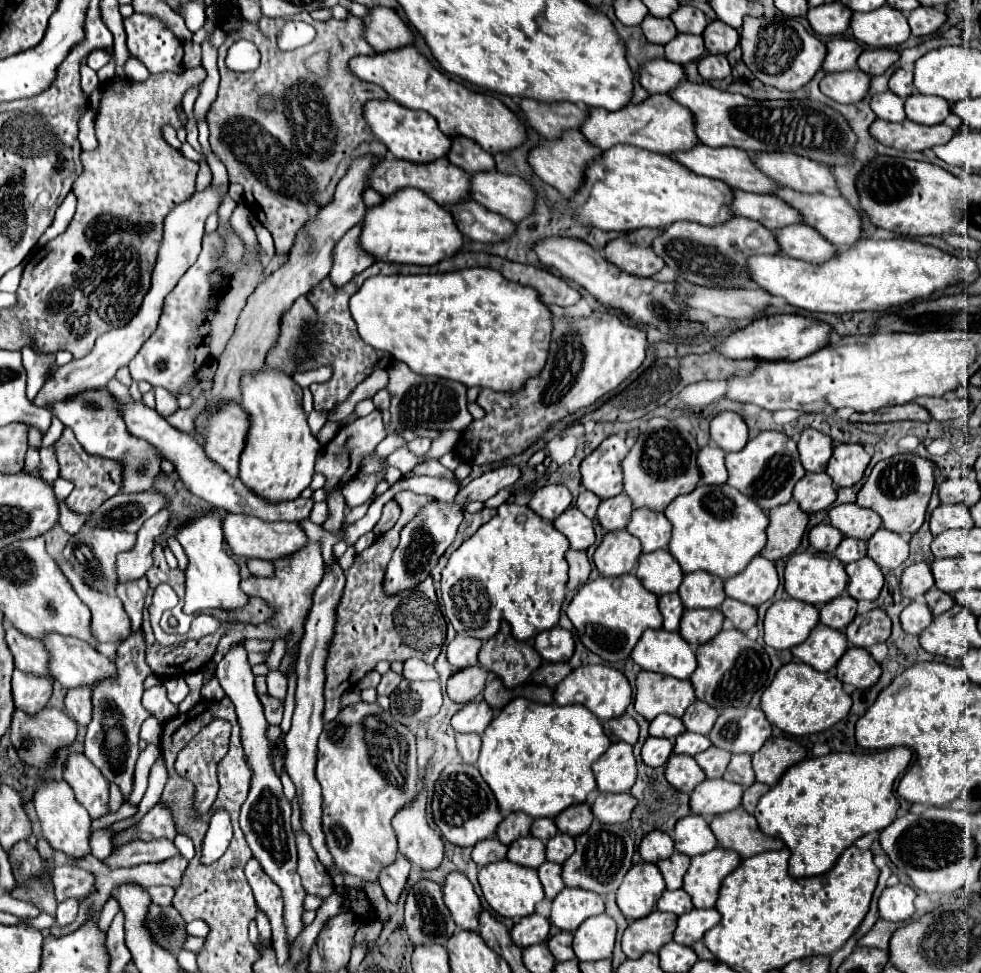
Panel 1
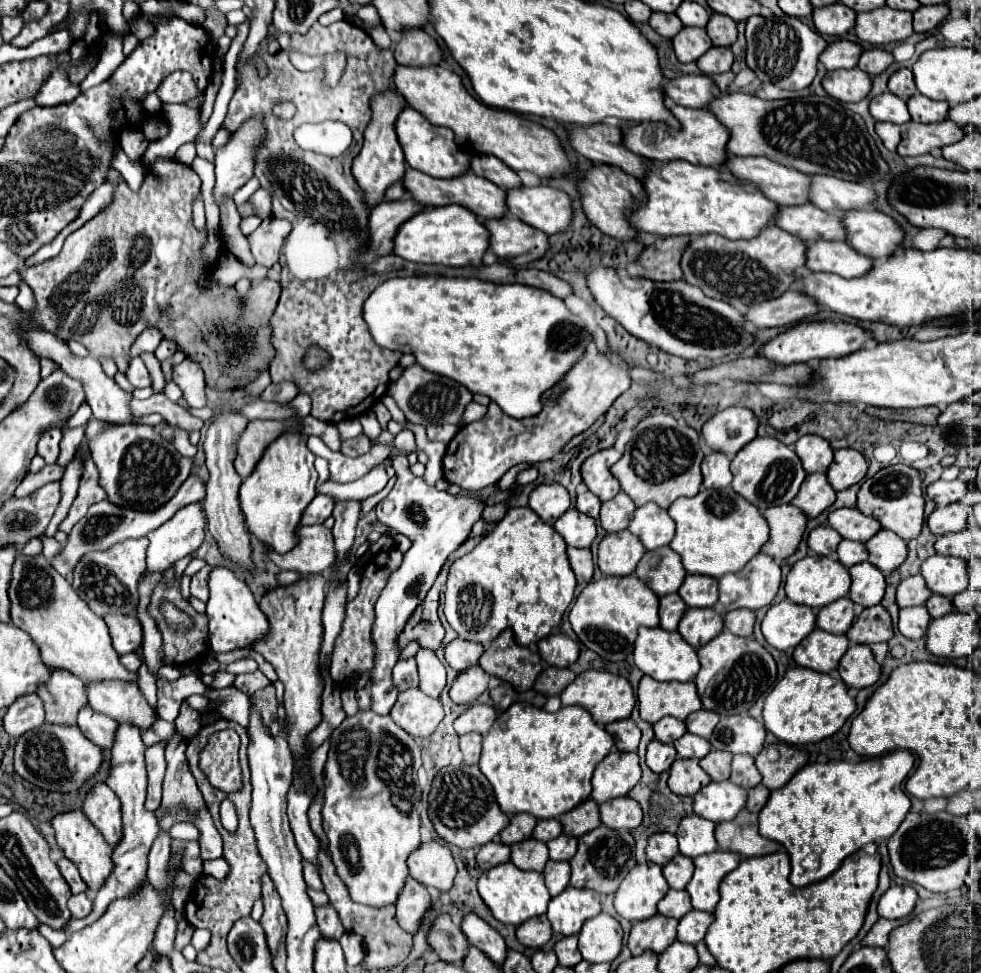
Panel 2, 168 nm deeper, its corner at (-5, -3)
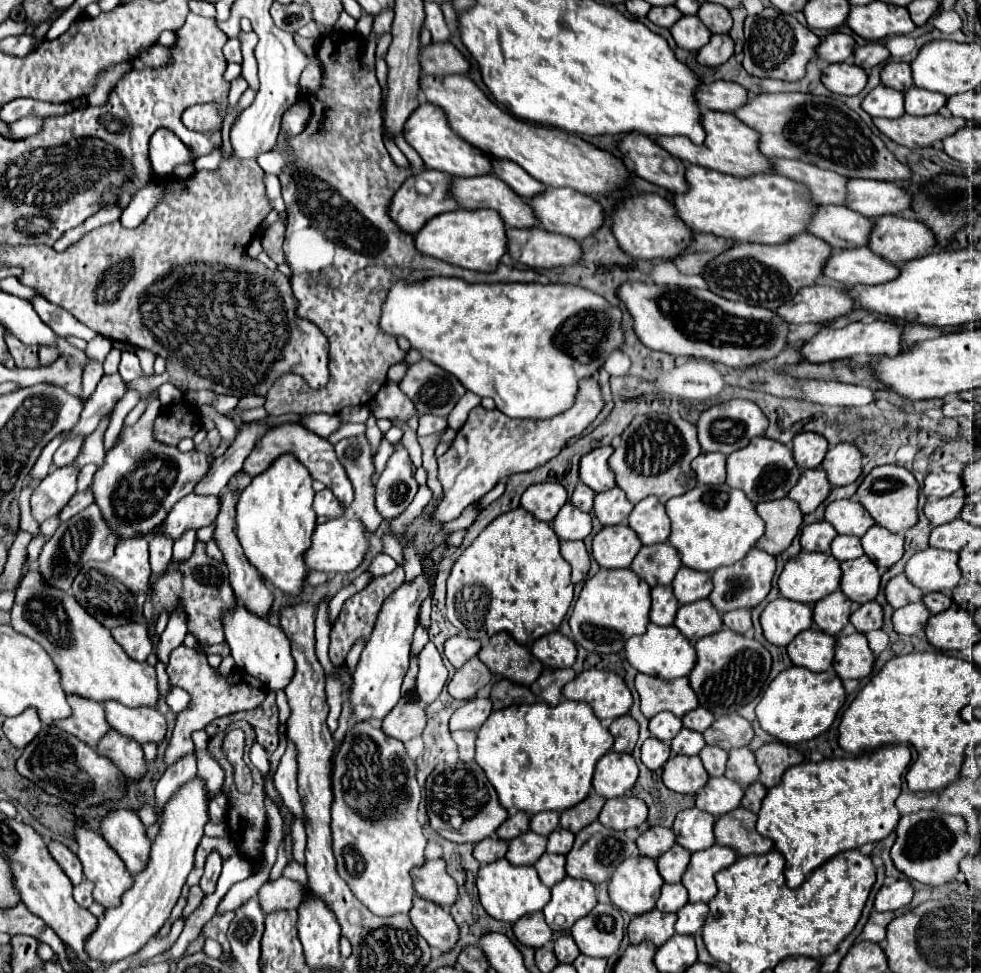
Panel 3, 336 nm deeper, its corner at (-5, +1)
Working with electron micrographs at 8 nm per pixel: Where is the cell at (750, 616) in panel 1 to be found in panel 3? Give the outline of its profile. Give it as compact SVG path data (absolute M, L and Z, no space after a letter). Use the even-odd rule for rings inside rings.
M746 609L728 611L728 613L724 613L722 621L724 621L724 625L726 625L728 629L732 629L732 631L736 631L736 633L742 633L742 635L744 635L746 631L750 631L750 629L752 629L750 611L746 611Z

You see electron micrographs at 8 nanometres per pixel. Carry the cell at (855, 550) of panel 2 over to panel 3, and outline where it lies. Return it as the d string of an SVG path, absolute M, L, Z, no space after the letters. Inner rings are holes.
M838 535L832 545L832 555L838 559L838 561L848 561L848 559L856 559L856 557L862 557L864 551L862 551L862 545L860 545L860 539L854 537L854 535Z

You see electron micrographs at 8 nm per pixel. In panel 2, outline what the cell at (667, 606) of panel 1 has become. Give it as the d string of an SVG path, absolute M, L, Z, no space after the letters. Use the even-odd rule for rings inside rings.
M678 593L660 597L660 627L666 631L676 631L686 609L688 607Z

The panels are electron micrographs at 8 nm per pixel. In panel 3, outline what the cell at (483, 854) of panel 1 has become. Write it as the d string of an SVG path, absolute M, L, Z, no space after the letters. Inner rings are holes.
M488 837L474 847L474 857L480 865L486 865L496 859L502 859L506 851L508 851L508 841L502 841L498 837Z

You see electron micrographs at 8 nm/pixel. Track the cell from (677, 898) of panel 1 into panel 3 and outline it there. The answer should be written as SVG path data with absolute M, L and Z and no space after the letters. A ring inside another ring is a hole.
M664 883L662 885L662 895L656 901L656 909L664 911L664 913L676 913L686 903L688 903L688 891L684 889L684 885Z

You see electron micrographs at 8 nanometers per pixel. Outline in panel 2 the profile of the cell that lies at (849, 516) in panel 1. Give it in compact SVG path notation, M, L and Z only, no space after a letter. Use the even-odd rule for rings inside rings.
M836 509L828 515L828 523L844 537L844 539L854 539L866 543L872 539L882 527L874 517L864 515L860 509Z

